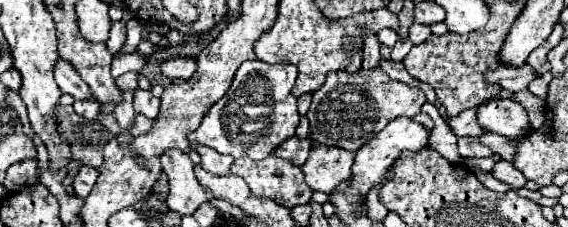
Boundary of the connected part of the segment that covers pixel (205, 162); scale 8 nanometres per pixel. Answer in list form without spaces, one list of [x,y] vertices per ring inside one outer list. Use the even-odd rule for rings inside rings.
[[[199,146],[199,148],[195,148],[195,150],[199,152],[199,156],[201,156],[201,166],[203,166],[207,172],[217,174],[217,176],[229,174],[229,168],[231,168],[231,162],[233,162],[231,156],[223,156],[223,154],[219,154],[219,152],[215,152],[215,150],[207,148],[207,146]]]

